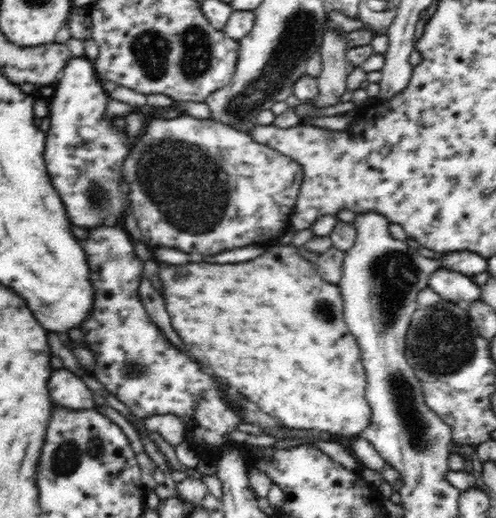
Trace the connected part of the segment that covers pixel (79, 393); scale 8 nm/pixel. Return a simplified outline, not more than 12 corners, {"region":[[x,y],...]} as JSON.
{"region":[[66,369],[50,375],[56,405],[71,410],[94,408],[94,392]]}

